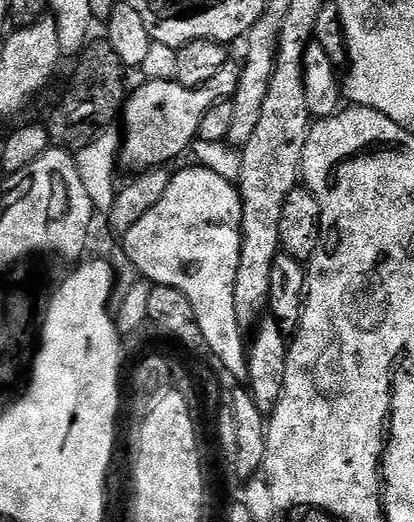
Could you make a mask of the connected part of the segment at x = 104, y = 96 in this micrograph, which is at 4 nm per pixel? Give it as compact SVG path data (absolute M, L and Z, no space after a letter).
M107 40L91 42L81 52L79 59L62 103L57 105L48 120L51 142L67 151L79 151L95 140L96 133L110 124L117 113L119 116L126 97L122 81L124 63Z

